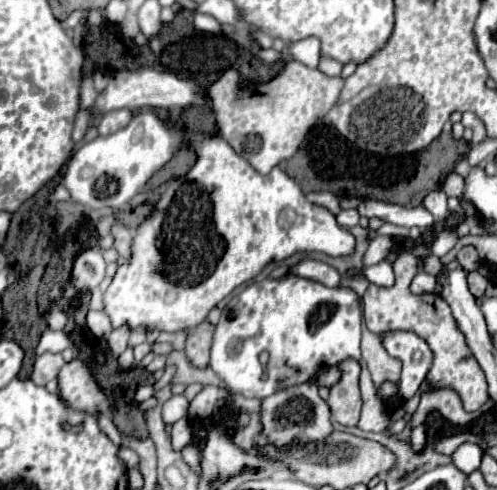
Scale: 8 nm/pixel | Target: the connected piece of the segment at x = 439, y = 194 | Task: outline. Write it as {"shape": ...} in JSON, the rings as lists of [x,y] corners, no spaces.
{"shape":[[[435,189],[435,191],[431,191],[429,195],[425,195],[425,199],[423,199],[421,205],[423,205],[437,221],[439,221],[439,219],[445,219],[447,213],[449,213],[449,209],[447,209],[447,195],[445,195],[441,189]]]}

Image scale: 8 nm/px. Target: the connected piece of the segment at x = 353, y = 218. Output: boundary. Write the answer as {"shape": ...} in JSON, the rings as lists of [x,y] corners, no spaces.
{"shape":[[[349,209],[349,211],[337,213],[335,219],[337,219],[337,223],[339,223],[341,227],[355,227],[355,225],[359,223],[359,213],[357,213],[355,209]]]}

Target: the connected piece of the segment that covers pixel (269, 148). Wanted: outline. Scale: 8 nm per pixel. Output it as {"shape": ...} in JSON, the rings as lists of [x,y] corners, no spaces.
{"shape":[[[289,61],[277,77],[267,83],[241,85],[239,71],[227,69],[207,87],[207,97],[211,99],[221,137],[261,175],[267,175],[277,163],[291,159],[299,151],[309,129],[335,107],[343,81],[343,77],[329,77],[299,61]]]}

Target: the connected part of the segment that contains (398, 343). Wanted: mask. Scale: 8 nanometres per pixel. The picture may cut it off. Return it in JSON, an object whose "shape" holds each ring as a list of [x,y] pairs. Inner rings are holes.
{"shape":[[[411,331],[381,333],[381,343],[391,357],[397,357],[403,363],[399,397],[409,401],[427,377],[427,369],[431,369],[431,347]]]}

